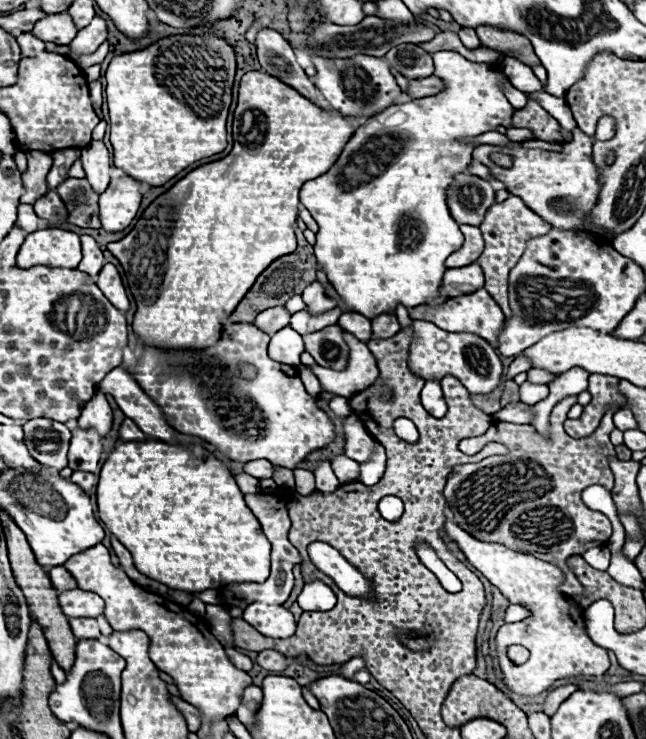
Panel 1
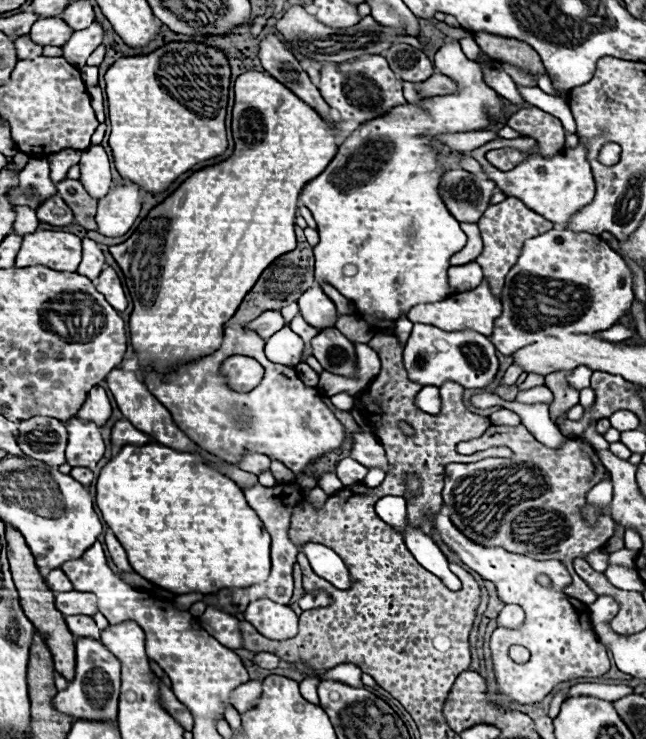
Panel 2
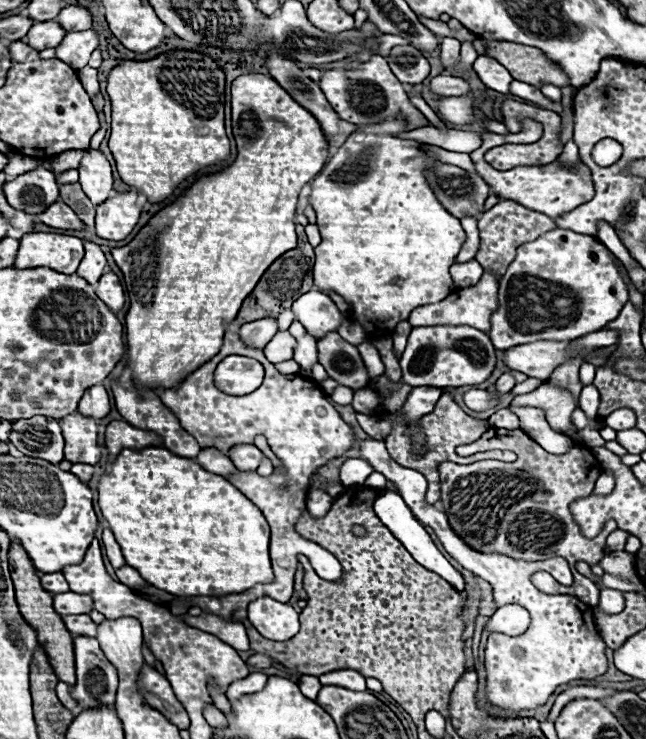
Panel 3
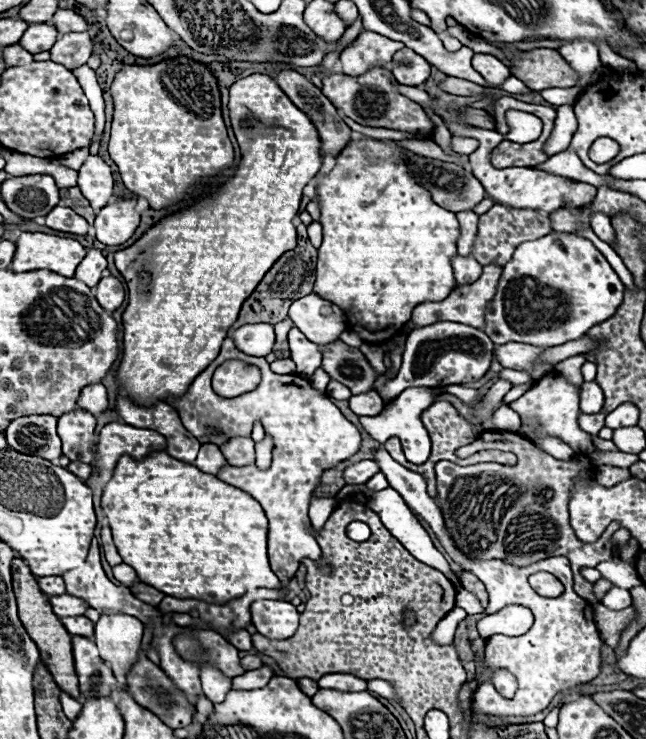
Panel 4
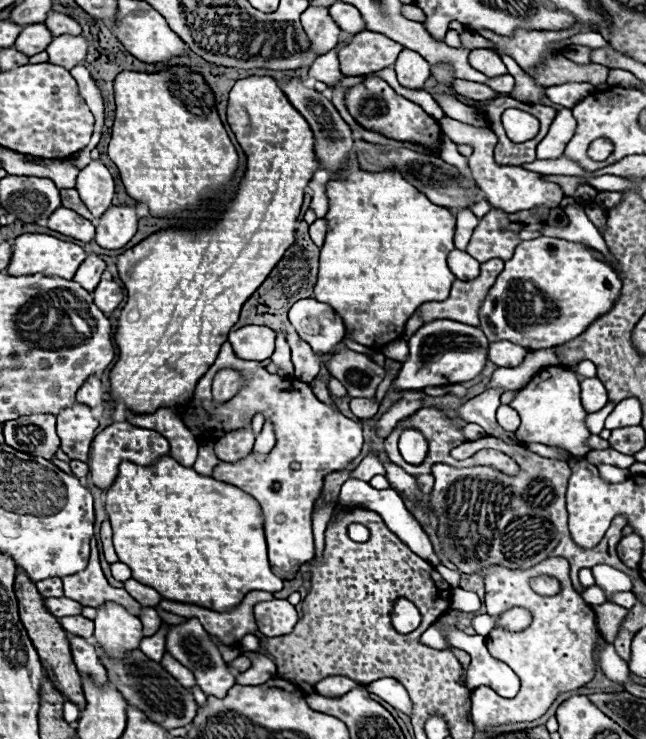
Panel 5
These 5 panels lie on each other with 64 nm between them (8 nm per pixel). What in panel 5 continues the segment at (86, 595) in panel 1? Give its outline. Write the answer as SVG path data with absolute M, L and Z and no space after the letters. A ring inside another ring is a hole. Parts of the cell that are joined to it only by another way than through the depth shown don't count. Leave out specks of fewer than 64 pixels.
M62 596L62 598L48 598L46 600L46 608L56 618L64 618L64 616L76 616L76 614L80 614L84 606L76 604L76 600L68 600L66 596Z

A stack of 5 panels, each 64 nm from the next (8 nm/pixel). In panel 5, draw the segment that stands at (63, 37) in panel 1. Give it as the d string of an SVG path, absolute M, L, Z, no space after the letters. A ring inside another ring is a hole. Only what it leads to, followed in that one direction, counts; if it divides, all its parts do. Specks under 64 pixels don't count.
M28 24L16 38L14 48L24 52L26 56L34 56L38 52L44 52L44 48L48 48L50 42L52 42L52 32L48 32L44 24Z

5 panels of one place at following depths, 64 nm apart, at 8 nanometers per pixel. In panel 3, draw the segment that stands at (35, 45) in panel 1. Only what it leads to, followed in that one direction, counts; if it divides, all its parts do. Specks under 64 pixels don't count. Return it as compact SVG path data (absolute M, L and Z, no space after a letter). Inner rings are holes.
M16 40L10 44L10 54L12 54L12 60L14 62L32 62L38 58L38 50L34 50L32 46L24 44L22 40Z

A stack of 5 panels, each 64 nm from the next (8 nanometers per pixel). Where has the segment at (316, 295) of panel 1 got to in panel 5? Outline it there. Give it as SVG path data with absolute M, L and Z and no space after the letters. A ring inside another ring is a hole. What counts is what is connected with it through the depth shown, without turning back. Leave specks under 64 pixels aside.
M314 298L296 300L288 310L288 318L300 338L312 346L316 354L332 354L332 350L342 342L346 328L340 316L328 306Z

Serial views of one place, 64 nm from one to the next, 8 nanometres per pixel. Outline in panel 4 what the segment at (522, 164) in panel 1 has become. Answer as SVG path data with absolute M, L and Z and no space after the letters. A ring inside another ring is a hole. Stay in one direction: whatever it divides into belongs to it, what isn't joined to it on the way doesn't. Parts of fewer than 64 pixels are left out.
M448 122L446 124L450 128L450 132L454 136L468 136L468 138L476 138L480 142L478 150L470 154L470 166L474 176L484 184L486 194L498 202L498 204L508 204L512 208L532 208L532 210L540 210L540 212L556 212L564 206L584 206L588 202L594 200L596 196L596 188L586 184L586 182L578 182L566 176L558 176L558 174L550 174L538 168L524 168L524 166L512 166L512 168L494 168L488 160L488 154L492 150L492 140L504 140L502 134L494 132L494 130L482 130L482 128L464 128L460 122Z

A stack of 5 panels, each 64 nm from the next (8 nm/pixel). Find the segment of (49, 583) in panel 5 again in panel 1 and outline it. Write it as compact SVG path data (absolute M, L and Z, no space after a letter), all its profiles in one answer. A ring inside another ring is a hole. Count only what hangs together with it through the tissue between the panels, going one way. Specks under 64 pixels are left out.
M60 566L60 568L52 568L48 574L50 574L50 580L52 580L52 584L54 584L54 588L56 588L58 592L76 588L76 580L72 578L72 574L70 574L64 566Z

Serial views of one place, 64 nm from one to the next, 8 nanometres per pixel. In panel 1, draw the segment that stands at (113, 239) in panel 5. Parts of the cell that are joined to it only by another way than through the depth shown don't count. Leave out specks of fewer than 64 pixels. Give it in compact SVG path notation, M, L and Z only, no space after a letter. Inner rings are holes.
M130 176L114 178L106 192L100 194L100 220L108 232L120 232L132 224L140 208L142 182Z

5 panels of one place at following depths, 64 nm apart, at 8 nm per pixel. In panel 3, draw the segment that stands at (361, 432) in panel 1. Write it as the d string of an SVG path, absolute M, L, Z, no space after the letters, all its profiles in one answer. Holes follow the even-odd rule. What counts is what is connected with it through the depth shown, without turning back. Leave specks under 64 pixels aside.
M360 440L360 456L370 466L374 466L376 472L382 472L388 480L392 480L404 502L410 506L414 516L430 526L448 554L456 558L466 570L480 576L482 580L492 584L494 602L498 606L504 604L520 604L530 612L530 626L520 636L504 636L503 633L492 632L486 644L486 670L488 670L488 686L486 686L486 700L500 708L538 708L546 704L548 696L558 688L560 684L568 684L570 680L594 680L596 676L602 676L608 670L608 658L606 658L606 644L600 638L596 626L594 626L594 614L588 604L582 604L576 596L568 594L544 594L532 584L532 574L546 570L550 572L562 586L572 584L572 574L568 568L568 562L564 558L548 558L548 560L516 560L504 554L488 554L488 552L476 552L474 548L468 548L460 536L450 528L448 516L434 506L424 502L426 494L426 478L416 472L398 466L394 460L390 460L384 442L380 440ZM514 648L522 648L524 656L516 656Z

